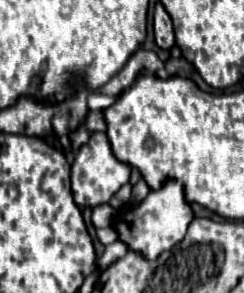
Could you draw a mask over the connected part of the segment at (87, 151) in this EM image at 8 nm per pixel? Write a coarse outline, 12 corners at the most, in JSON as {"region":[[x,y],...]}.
{"region":[[93,133],[71,165],[79,207],[109,203],[129,181],[105,133]]}

